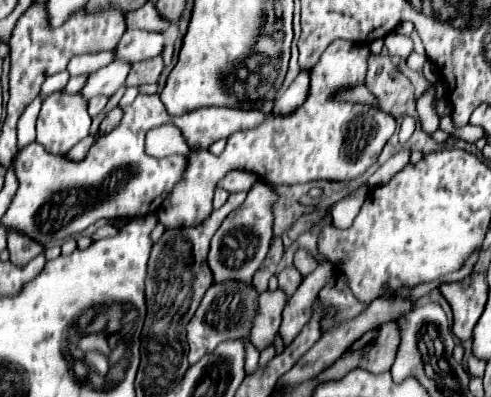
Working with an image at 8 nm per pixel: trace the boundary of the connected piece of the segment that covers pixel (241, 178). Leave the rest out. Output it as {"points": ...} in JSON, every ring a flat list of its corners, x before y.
{"points":[[234,170,229,172,220,183,218,187,234,193,234,191,248,191,256,181,256,175,250,171]]}

